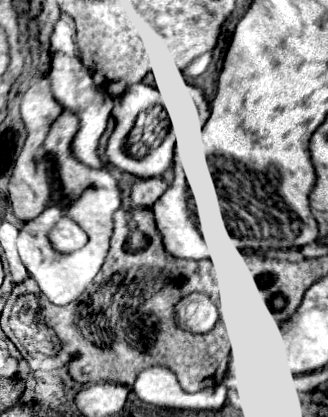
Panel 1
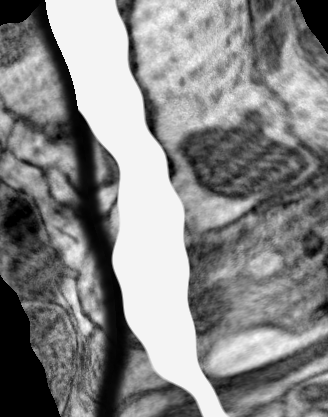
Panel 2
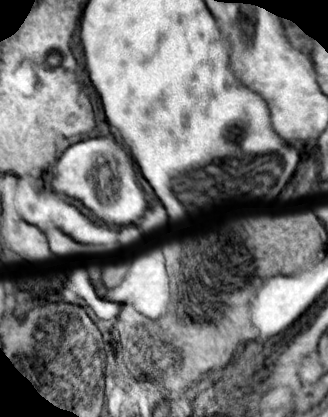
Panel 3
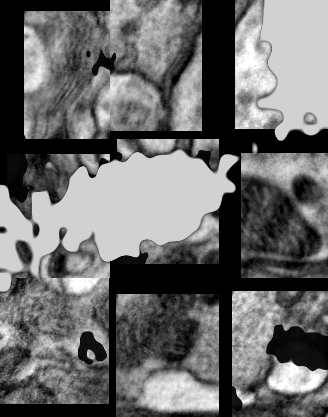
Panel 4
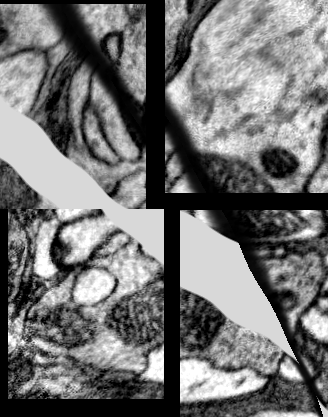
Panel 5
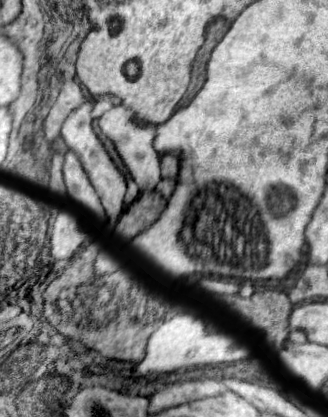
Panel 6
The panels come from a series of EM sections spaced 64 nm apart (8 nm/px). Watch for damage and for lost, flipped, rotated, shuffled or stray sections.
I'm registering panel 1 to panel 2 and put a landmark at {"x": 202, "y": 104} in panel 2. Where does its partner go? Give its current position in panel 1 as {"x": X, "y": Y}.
{"x": 244, "y": 132}

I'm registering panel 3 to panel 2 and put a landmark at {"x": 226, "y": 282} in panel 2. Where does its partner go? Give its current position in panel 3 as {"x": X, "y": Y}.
{"x": 237, "y": 232}

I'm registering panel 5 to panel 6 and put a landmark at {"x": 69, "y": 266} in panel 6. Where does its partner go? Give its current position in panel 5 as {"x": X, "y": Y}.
{"x": 56, "y": 288}

